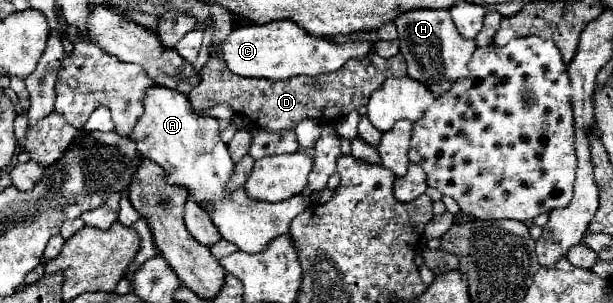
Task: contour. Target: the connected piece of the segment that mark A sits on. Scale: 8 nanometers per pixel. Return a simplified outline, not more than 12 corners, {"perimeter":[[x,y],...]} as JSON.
{"perimeter":[[148,87],[128,135],[220,235],[256,253],[308,207],[224,195],[234,161],[216,117]]}

